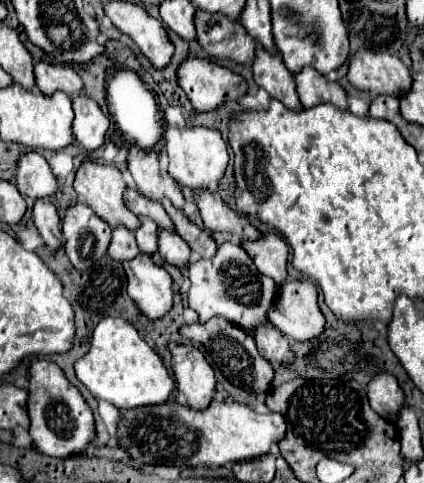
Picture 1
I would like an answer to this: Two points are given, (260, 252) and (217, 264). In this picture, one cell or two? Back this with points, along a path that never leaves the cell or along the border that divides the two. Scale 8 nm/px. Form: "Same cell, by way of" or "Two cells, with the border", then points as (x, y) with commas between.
Two cells, with the border (240, 241), (241, 246), (252, 258), (258, 271), (266, 275), (266, 277), (274, 279), (278, 285)

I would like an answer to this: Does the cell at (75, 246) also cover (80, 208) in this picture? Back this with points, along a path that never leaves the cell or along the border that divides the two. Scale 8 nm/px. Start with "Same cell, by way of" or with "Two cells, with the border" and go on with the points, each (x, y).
Same cell, by way of (77, 226)

